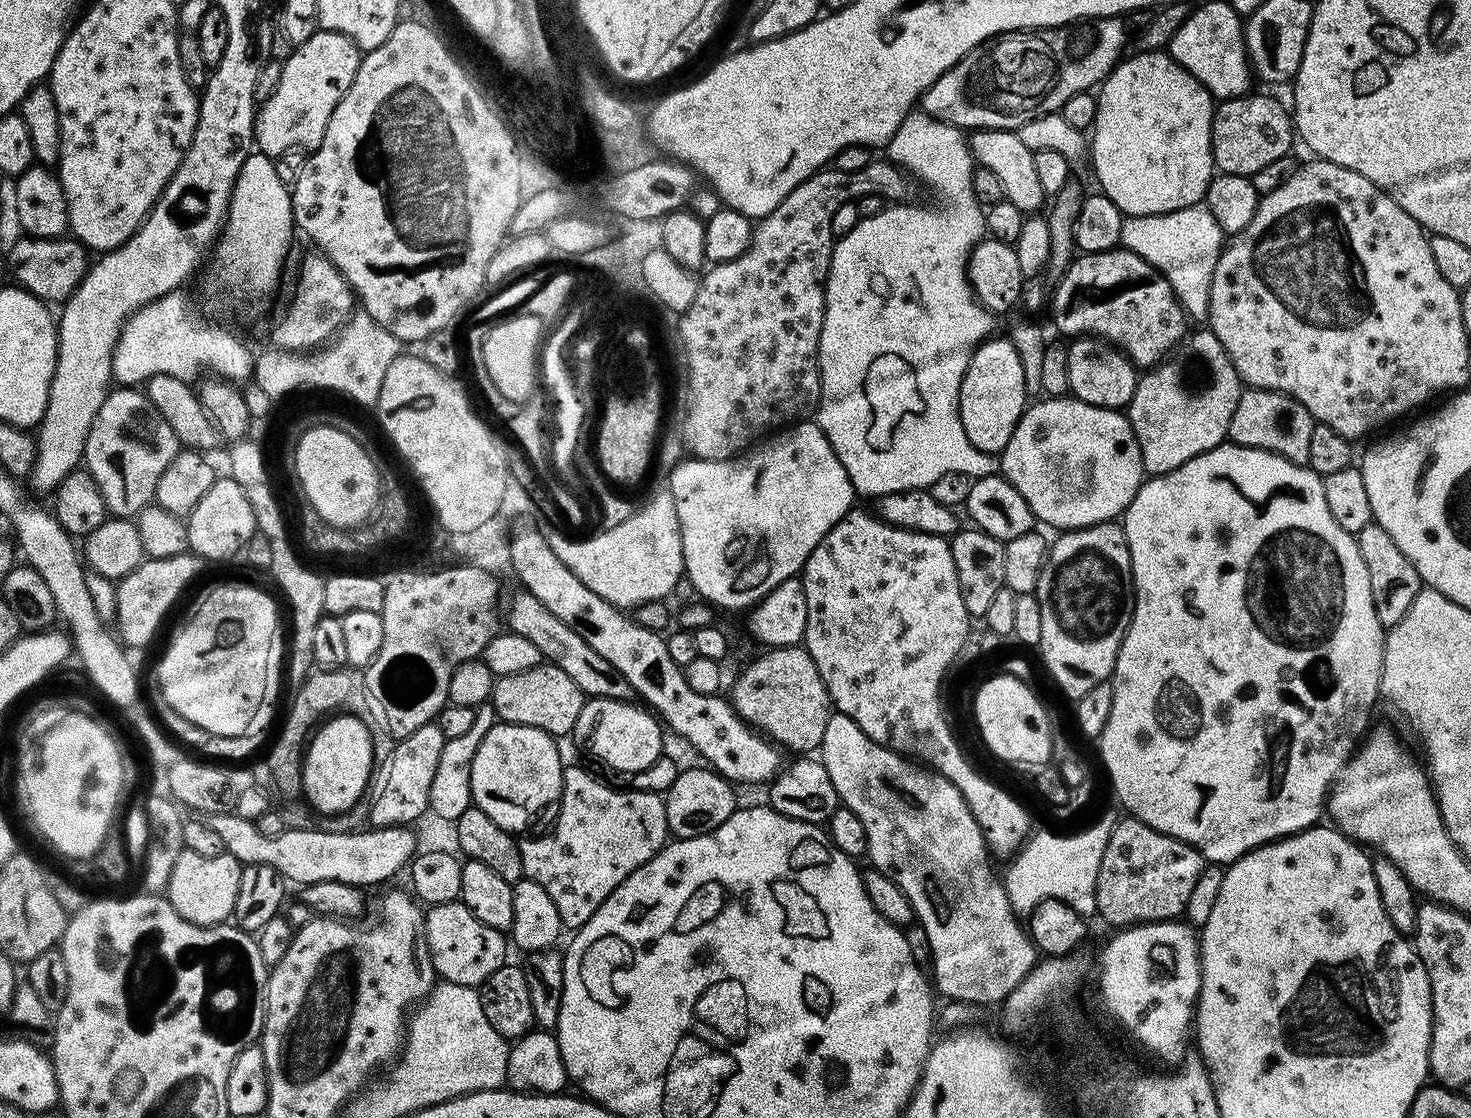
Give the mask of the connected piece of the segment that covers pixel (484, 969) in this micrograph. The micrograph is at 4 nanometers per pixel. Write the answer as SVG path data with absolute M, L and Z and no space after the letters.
M460 900L431 905L425 913L425 939L428 941L432 966L445 983L476 988L487 981L496 970L505 967L507 960L504 937L503 931L484 925Z

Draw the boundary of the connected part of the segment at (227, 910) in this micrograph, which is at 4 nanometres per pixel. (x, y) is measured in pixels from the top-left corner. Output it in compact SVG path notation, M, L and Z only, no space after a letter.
M184 848L169 876L166 898L187 921L206 926L225 923L233 915L241 869L239 857L230 853L204 857Z

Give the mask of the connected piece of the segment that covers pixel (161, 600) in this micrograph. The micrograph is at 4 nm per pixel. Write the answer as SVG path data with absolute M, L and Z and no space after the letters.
M185 554L174 558L145 559L133 572L126 574L115 585L117 614L115 627L120 627L118 636L129 649L140 648L156 636L156 627L164 620L164 615L172 608L172 603L180 596L180 591L206 568L205 561L195 554Z

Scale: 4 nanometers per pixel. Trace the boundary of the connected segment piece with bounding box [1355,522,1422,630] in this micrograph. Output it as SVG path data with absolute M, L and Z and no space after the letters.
M1375 522L1368 524L1363 530L1355 533L1356 545L1362 554L1362 562L1366 562L1366 574L1370 574L1370 594L1374 602L1374 614L1378 614L1378 622L1384 629L1393 628L1402 618L1406 618L1406 610L1414 606L1414 598L1418 598L1422 581L1418 570L1414 570L1414 562L1394 546L1394 538L1382 530Z

